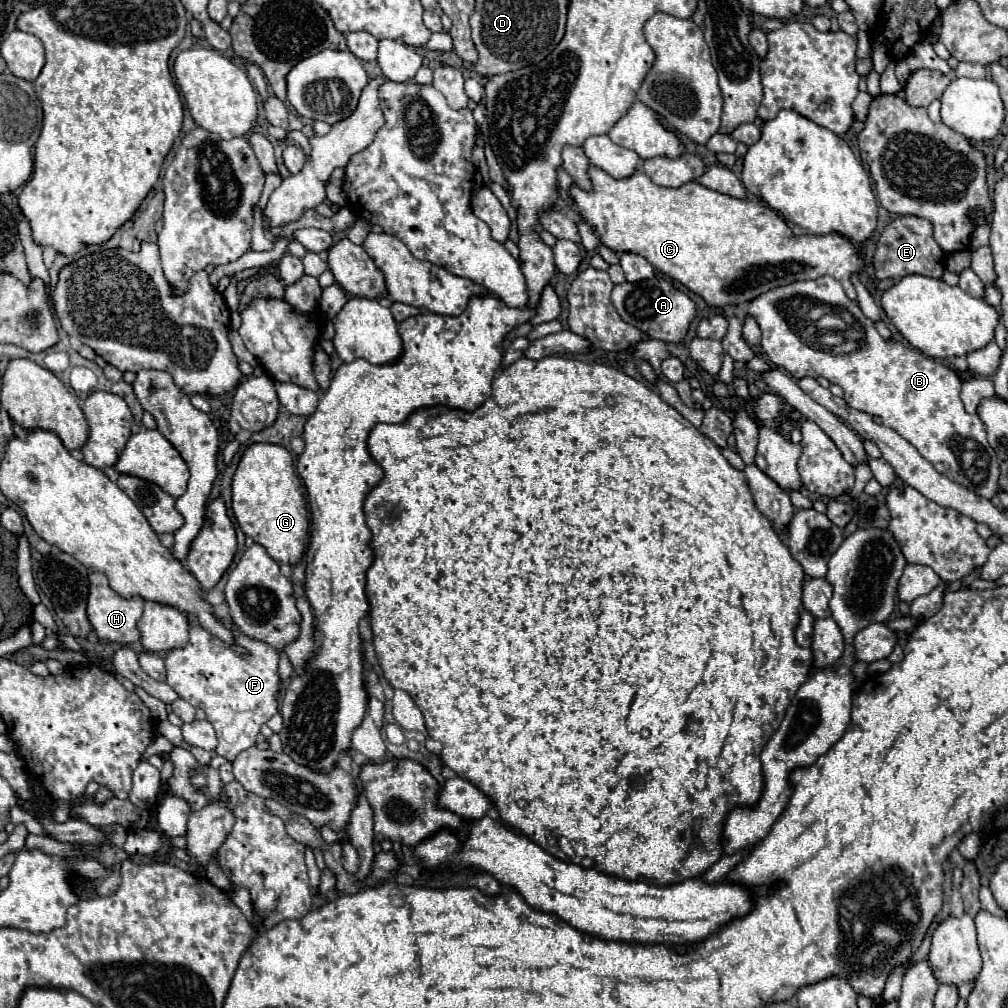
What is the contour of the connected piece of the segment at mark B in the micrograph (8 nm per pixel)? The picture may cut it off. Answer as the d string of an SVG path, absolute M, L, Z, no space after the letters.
M829 275L813 281L795 281L785 287L765 291L751 299L749 315L755 317L761 329L761 347L775 367L785 369L795 379L825 377L831 383L843 387L843 399L859 411L881 417L883 425L895 429L905 441L909 441L921 457L925 457L941 475L967 487L979 497L991 499L999 485L999 461L995 451L987 443L985 425L979 415L969 415L959 399L961 379L949 365L903 345L901 341L885 341L871 319L863 315L859 305L851 301L841 283Z

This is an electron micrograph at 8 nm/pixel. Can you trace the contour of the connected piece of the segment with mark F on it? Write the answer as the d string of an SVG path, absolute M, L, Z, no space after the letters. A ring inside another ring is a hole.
M193 625L189 629L189 643L165 655L167 685L171 685L181 699L189 701L193 707L201 707L207 713L207 721L215 727L219 739L215 751L229 761L255 745L261 725L265 725L277 713L275 695L281 689L277 673L279 651L263 641L243 635L241 631L237 633L237 629L235 639L247 649L245 657L237 655L233 647L209 635L203 627Z

